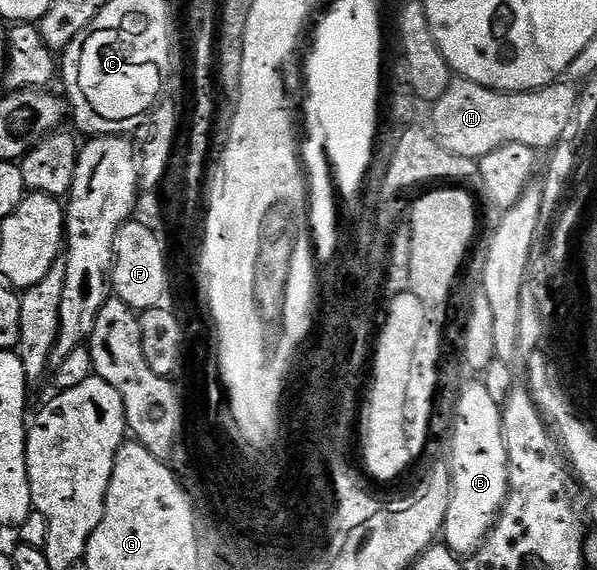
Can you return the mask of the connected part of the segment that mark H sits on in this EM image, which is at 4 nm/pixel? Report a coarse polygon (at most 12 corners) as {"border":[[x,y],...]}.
{"border":[[455,78],[430,127],[474,161],[506,144],[550,150],[577,88],[496,92]]}

